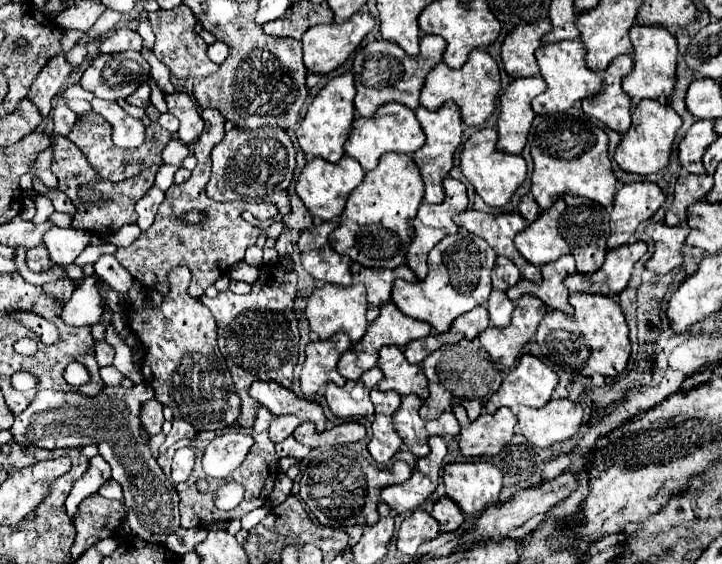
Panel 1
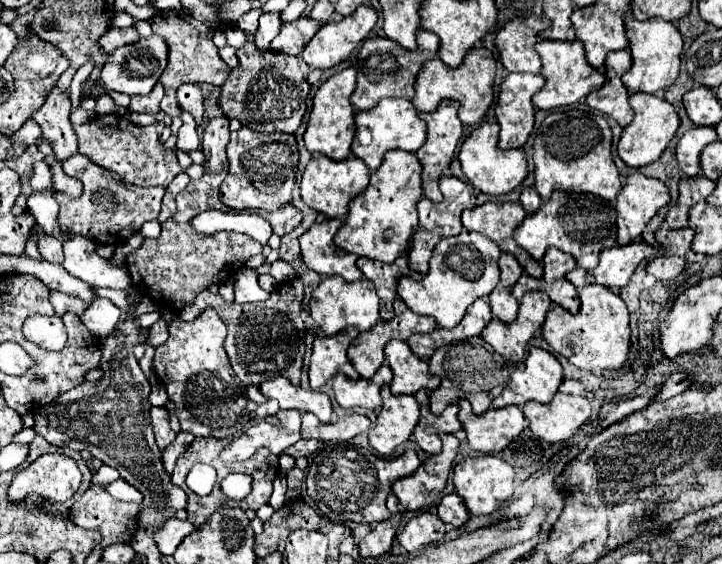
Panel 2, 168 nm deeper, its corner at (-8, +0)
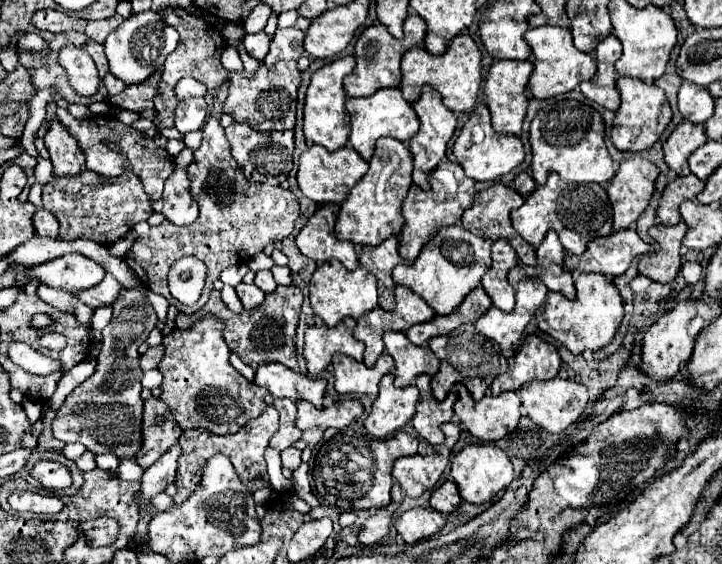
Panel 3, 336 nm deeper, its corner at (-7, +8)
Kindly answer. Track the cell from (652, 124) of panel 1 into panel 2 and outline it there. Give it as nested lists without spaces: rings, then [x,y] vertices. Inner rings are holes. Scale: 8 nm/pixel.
[[[634,93],[628,101],[634,109],[634,119],[632,119],[630,125],[626,125],[622,129],[622,137],[620,137],[620,143],[618,143],[618,155],[626,165],[642,167],[642,165],[648,165],[648,163],[660,159],[662,151],[666,149],[666,145],[676,135],[680,119],[678,119],[676,109],[668,101],[664,101],[656,95]]]

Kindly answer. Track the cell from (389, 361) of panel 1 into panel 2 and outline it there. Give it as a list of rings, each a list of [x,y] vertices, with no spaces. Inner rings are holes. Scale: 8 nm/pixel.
[[[392,339],[386,349],[386,363],[392,367],[394,371],[394,379],[390,383],[390,391],[394,395],[404,395],[410,393],[414,395],[418,389],[436,389],[440,385],[440,379],[428,369],[428,363],[420,357],[416,357],[406,341],[400,339]]]

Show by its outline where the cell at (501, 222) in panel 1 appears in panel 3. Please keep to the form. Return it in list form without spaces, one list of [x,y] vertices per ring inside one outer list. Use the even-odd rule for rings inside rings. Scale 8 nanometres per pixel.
[[[497,183],[497,185],[489,187],[489,189],[483,189],[483,191],[477,193],[473,207],[469,207],[469,209],[463,213],[461,223],[463,223],[463,227],[465,227],[467,231],[471,231],[471,233],[475,233],[475,235],[479,235],[479,237],[487,237],[487,239],[491,239],[491,241],[507,239],[507,241],[513,245],[513,249],[517,251],[517,257],[521,259],[521,263],[525,263],[525,265],[535,265],[535,263],[537,263],[535,247],[531,247],[527,241],[523,241],[523,237],[511,227],[511,219],[509,219],[509,213],[511,213],[515,207],[521,207],[521,205],[523,205],[523,197],[521,197],[515,189]]]

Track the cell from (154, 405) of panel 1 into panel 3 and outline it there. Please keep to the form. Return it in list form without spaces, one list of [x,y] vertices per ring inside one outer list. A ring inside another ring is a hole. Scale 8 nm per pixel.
[[[157,397],[147,399],[143,409],[143,449],[141,455],[137,455],[137,463],[147,469],[177,443],[181,433],[183,431],[171,417],[167,405]]]

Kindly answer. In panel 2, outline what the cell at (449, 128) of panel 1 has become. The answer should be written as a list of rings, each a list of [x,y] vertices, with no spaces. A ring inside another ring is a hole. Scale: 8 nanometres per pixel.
[[[440,101],[438,109],[432,113],[420,113],[420,117],[426,121],[428,127],[428,135],[426,135],[426,143],[418,149],[416,157],[422,165],[422,189],[424,189],[424,197],[428,197],[430,201],[442,201],[442,193],[438,189],[438,179],[440,175],[450,167],[456,145],[462,137],[462,121],[458,119],[458,103],[456,101]]]

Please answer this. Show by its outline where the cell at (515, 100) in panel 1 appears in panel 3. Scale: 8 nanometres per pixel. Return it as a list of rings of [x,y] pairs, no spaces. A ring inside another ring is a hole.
[[[495,61],[491,65],[487,73],[487,81],[485,81],[485,97],[487,97],[487,107],[491,111],[491,121],[497,133],[521,135],[521,125],[523,125],[527,105],[529,105],[525,87],[531,73],[533,73],[531,61]]]

